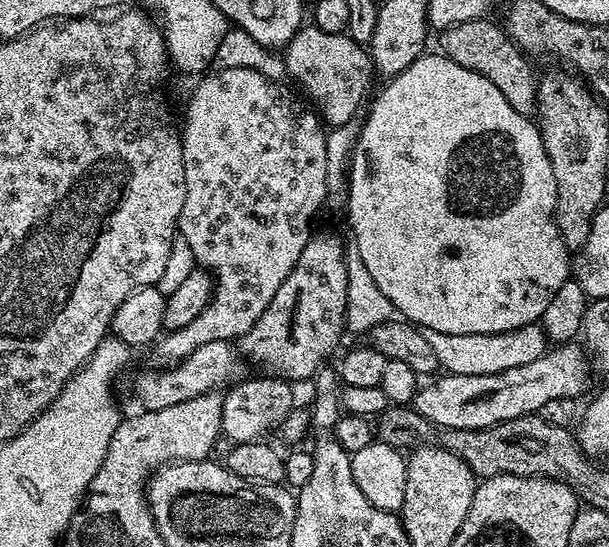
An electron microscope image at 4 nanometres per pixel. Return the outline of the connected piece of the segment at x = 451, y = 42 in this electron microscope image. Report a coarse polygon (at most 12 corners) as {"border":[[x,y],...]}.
{"border":[[454,24],[439,49],[486,76],[510,108],[537,113],[537,71],[503,25]]}

